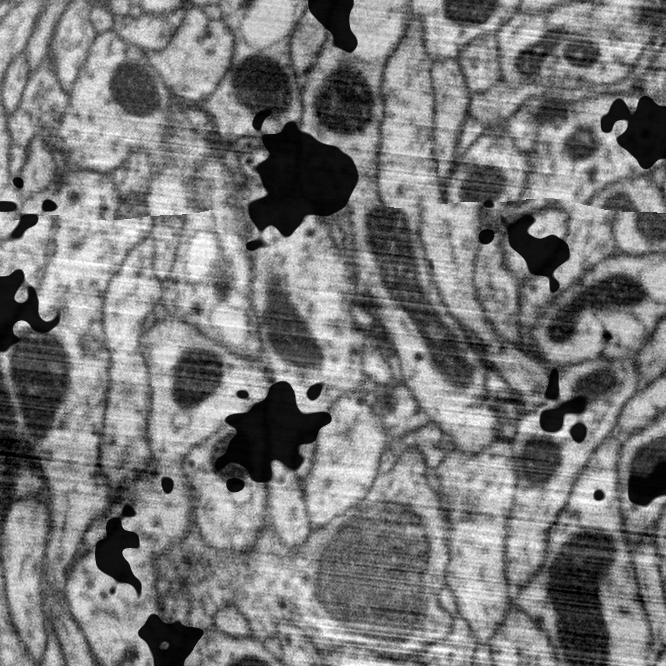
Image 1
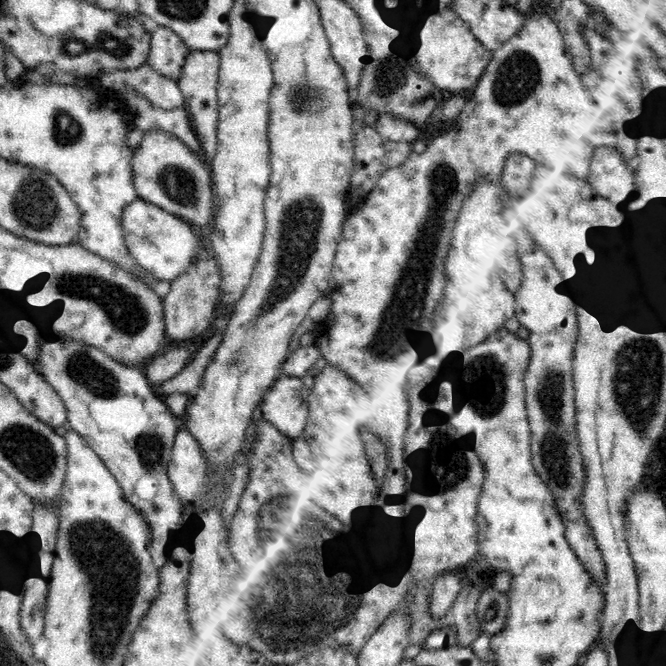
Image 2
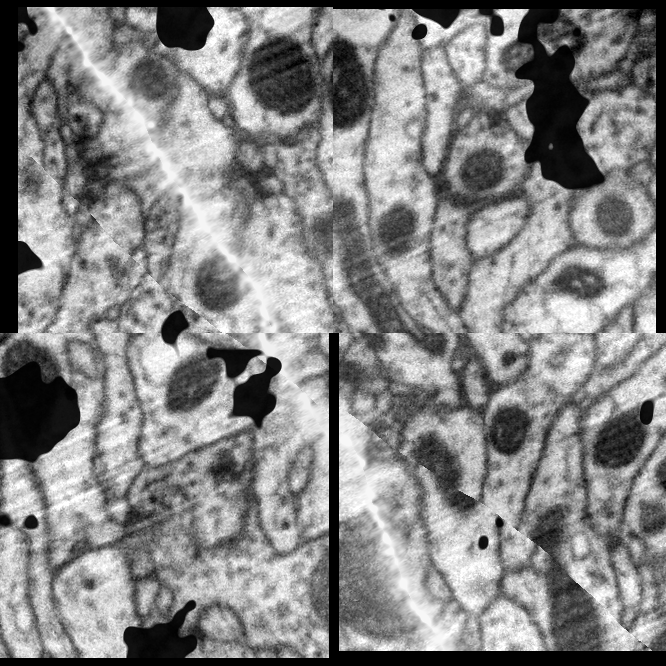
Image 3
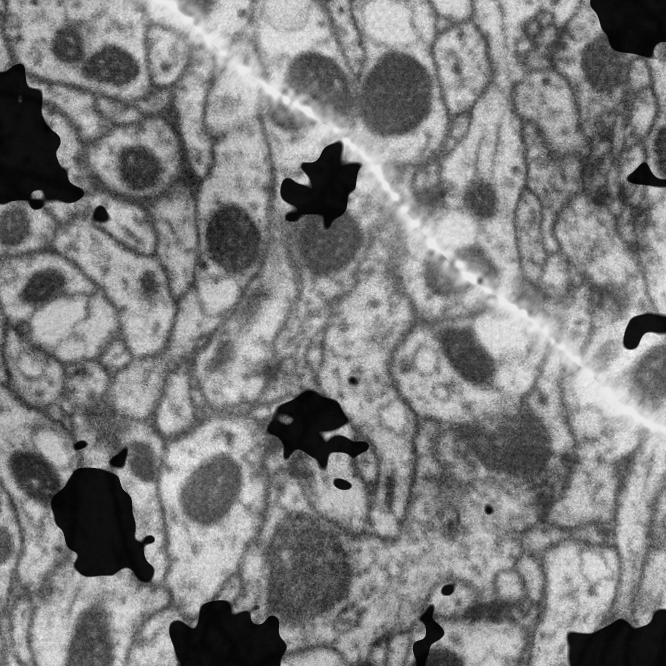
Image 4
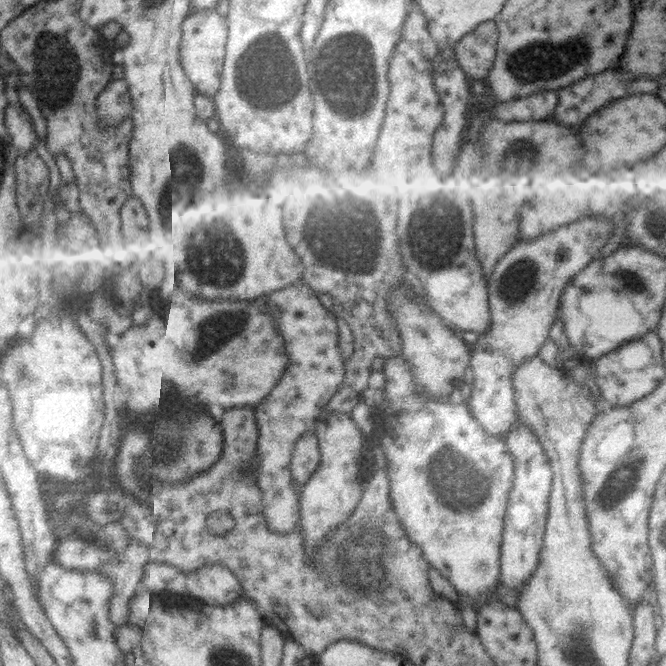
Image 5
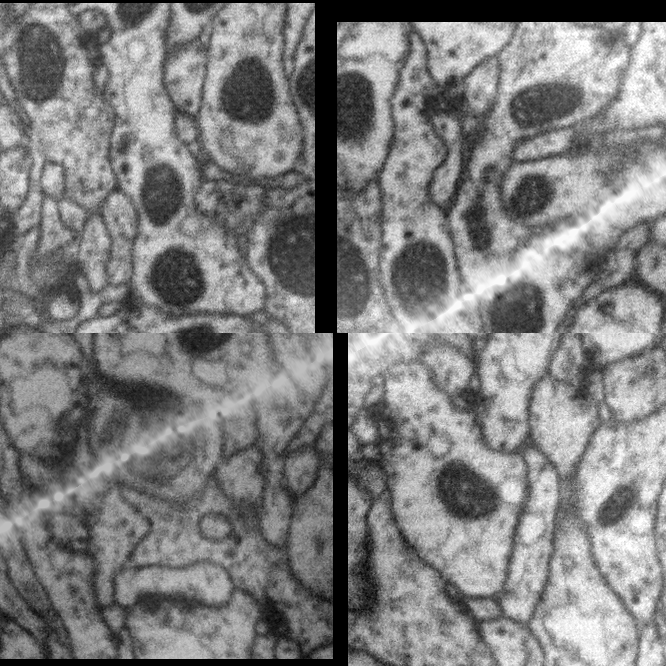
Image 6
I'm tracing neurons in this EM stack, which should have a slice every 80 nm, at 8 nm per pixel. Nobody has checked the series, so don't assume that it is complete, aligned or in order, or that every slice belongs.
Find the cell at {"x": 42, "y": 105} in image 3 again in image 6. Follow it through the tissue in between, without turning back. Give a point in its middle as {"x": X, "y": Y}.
{"x": 7, "y": 128}

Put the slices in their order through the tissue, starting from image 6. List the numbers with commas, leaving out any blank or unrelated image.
6, 5, 4, 3, 1, 2

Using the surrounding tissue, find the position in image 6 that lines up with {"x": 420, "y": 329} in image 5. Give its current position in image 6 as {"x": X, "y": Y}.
{"x": 429, "y": 338}

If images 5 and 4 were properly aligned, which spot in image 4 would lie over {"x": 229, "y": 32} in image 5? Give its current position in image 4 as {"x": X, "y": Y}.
{"x": 436, "y": 52}

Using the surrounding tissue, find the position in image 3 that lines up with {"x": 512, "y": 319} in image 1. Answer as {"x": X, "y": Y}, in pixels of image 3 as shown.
{"x": 468, "y": 309}

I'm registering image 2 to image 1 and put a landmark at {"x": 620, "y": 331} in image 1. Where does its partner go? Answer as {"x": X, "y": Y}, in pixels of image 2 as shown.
{"x": 68, "y": 323}

